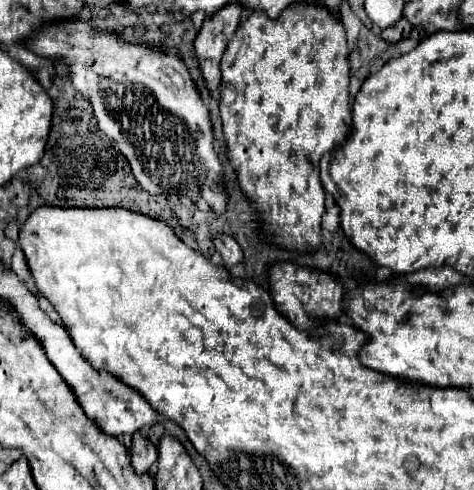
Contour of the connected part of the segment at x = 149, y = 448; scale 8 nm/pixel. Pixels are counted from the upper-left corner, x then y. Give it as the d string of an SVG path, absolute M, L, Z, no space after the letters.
M141 433L133 435L131 465L135 473L151 473L151 469L157 465L157 447L149 443Z

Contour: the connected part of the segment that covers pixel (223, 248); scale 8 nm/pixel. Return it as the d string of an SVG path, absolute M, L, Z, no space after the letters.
M219 233L219 235L213 237L213 243L215 243L215 249L221 253L225 265L237 265L237 263L241 263L243 253L241 253L239 243L233 237L229 237L225 233Z

